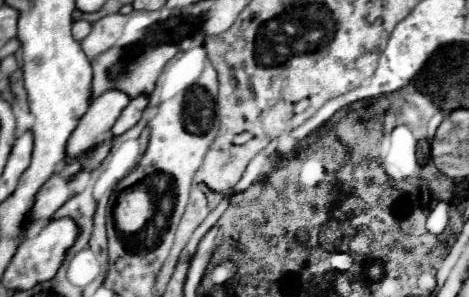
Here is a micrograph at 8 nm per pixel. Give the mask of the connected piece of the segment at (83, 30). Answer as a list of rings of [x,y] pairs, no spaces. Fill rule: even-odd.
[[[76,20],[76,22],[72,24],[72,36],[74,36],[78,42],[80,42],[82,38],[86,38],[90,30],[92,30],[92,26],[90,26],[86,20]]]

